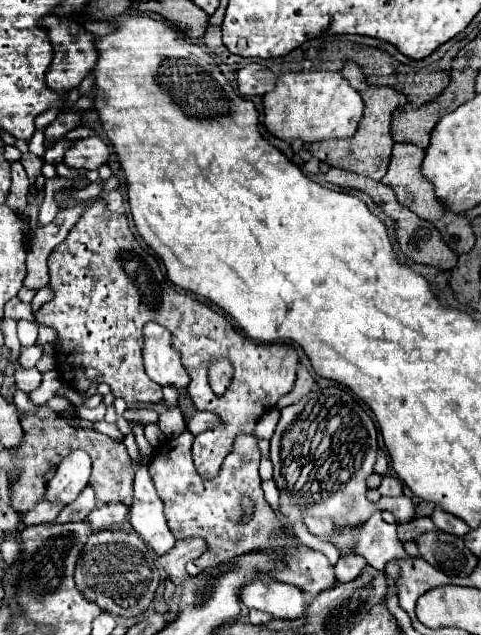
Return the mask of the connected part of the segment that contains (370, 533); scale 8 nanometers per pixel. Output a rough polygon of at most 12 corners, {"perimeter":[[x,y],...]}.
{"perimeter":[[377,511],[355,539],[357,553],[377,571],[405,557],[397,527]]}

